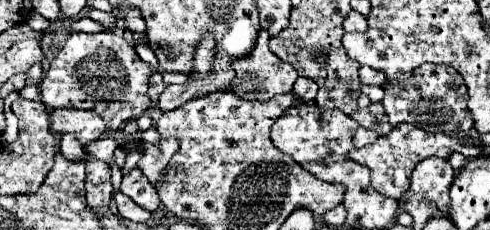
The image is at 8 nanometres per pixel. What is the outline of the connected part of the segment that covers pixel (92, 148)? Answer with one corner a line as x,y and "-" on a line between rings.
99,138
97,142
89,142
89,144
83,146
85,154
95,156
95,158
99,158
103,162
109,162
109,158
113,158
115,148
121,148
121,144
115,138

